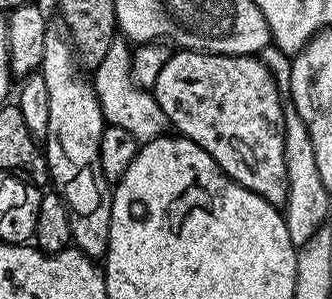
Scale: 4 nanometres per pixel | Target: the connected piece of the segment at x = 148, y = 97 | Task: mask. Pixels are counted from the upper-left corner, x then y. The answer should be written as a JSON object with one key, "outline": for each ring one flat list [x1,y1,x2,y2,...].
{"outline":[[114,40,108,55,104,55,104,63,100,63,100,67,93,70,92,84,98,96,102,117,107,125,124,127,124,131,136,135,140,143,155,141,157,137,167,132,168,122,153,92,135,85,130,74,131,54,131,46,125,40]]}

